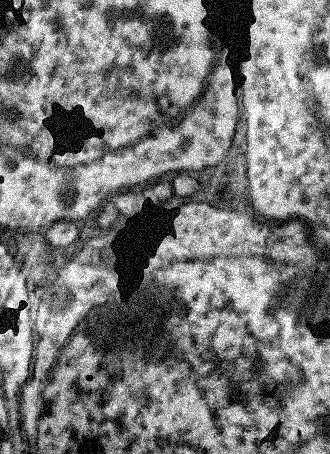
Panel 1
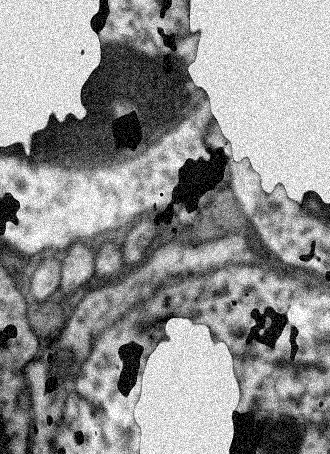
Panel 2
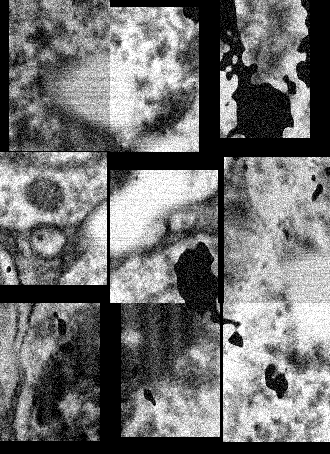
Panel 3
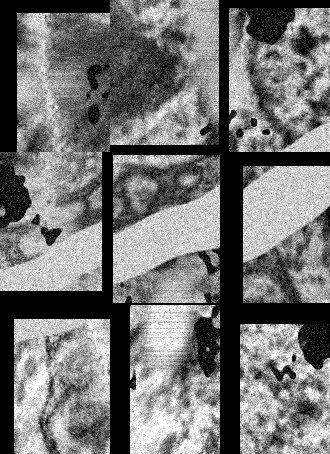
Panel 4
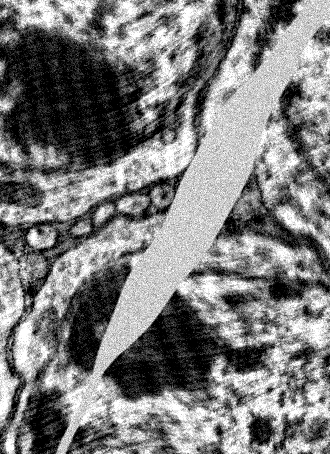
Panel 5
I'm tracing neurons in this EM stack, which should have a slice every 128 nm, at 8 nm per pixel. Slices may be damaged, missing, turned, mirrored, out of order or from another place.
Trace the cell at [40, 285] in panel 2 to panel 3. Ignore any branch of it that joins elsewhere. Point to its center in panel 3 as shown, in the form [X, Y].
[49, 241]

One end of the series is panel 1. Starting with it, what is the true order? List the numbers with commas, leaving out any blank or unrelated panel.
1, 3, 5, 4, 2

